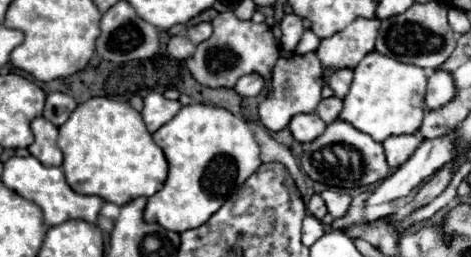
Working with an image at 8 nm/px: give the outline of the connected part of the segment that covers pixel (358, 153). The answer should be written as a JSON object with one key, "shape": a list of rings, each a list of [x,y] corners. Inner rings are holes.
{"shape":[[[333,121],[327,125],[325,133],[321,137],[317,137],[313,143],[307,145],[307,149],[303,151],[303,157],[301,157],[301,167],[303,171],[313,179],[313,181],[319,181],[319,183],[325,183],[329,187],[339,187],[339,189],[351,189],[351,187],[367,187],[367,185],[373,185],[373,183],[379,183],[383,181],[387,175],[389,175],[389,165],[385,161],[385,153],[383,153],[383,145],[381,143],[375,143],[371,135],[367,133],[361,133],[357,131],[355,127],[351,127],[349,123],[345,121]],[[337,145],[343,147],[345,153],[349,153],[347,159],[335,159],[335,163],[331,165],[333,169],[325,169],[323,165],[317,165],[313,163],[313,155],[317,151],[323,151],[327,147],[335,149]]]}

